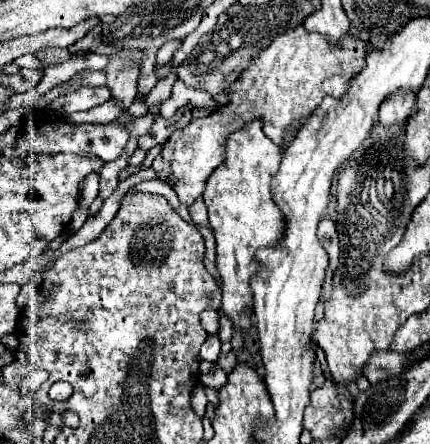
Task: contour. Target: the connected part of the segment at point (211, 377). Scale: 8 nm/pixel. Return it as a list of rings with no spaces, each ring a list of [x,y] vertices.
[[[213,367],[207,375],[201,375],[201,383],[211,389],[221,389],[225,385],[225,381],[227,381],[227,375],[219,367]]]

